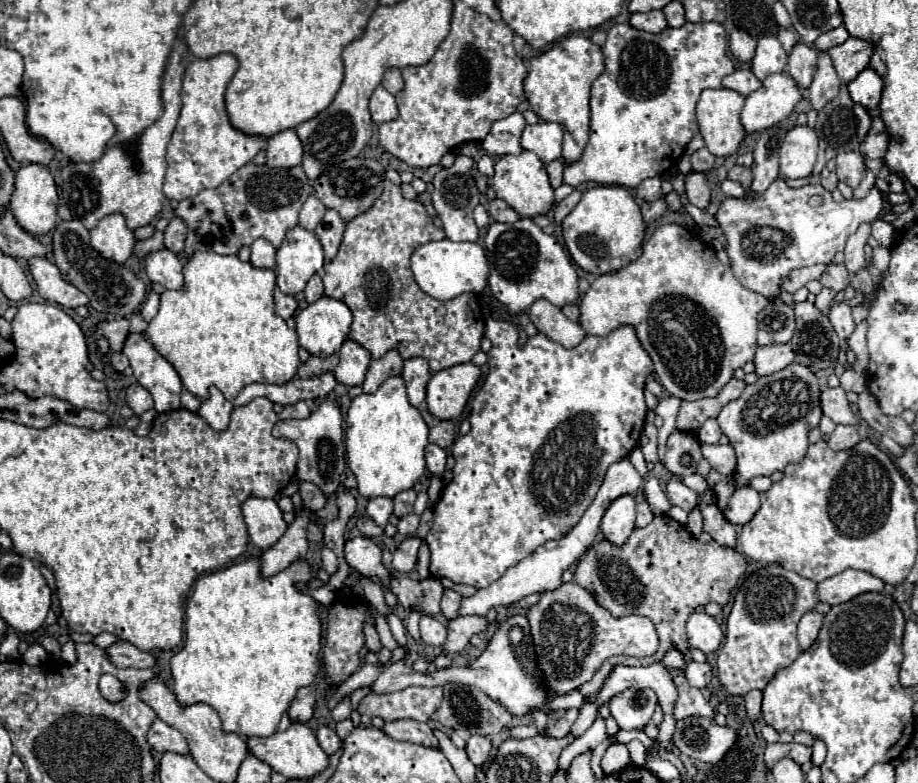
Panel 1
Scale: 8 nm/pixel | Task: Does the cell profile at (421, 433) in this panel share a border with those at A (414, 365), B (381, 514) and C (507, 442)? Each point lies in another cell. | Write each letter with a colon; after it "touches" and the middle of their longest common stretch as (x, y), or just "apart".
A: touches (407, 395)
B: touches (381, 496)
C: apart

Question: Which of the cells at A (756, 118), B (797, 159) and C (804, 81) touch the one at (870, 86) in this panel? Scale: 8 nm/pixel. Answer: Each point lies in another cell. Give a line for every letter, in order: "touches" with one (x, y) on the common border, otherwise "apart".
A: apart
B: apart
C: apart

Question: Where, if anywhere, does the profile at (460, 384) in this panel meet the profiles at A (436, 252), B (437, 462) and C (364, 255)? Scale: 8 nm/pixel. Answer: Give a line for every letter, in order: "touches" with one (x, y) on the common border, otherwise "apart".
A: apart
B: apart
C: touches (450, 366)

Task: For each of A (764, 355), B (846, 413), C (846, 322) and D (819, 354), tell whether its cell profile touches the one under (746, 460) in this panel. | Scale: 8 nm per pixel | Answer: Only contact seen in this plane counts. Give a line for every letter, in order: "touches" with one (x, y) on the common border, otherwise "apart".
A: touches (778, 370)
B: touches (820, 402)
C: apart
D: touches (804, 365)

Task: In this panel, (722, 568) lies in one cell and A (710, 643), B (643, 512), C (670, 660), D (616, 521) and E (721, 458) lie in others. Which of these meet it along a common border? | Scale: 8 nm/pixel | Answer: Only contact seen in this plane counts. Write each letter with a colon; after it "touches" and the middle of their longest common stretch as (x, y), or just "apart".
A: touches (684, 629)
B: touches (646, 524)
C: touches (676, 649)
D: touches (622, 544)
E: apart

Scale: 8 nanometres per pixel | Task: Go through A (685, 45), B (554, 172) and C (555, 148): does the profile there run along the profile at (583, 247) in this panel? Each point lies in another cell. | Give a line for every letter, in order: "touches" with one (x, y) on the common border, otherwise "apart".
A: touches (617, 185)
B: apart
C: apart

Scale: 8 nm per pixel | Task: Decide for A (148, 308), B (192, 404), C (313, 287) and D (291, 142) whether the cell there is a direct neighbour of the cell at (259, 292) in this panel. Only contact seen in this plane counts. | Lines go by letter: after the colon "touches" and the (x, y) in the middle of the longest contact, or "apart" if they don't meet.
A: touches (158, 308)
B: touches (192, 394)
C: apart
D: apart

